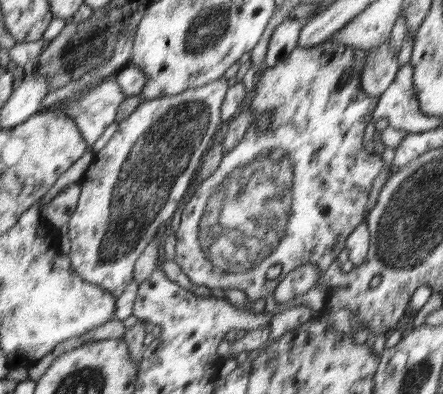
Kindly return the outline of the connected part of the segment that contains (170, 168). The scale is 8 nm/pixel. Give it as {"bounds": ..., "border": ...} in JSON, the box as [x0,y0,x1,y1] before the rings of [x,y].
{"bounds":[68,77,229,297],"border":[[[221,77],[177,95],[145,99],[127,119],[118,123],[111,140],[95,153],[92,167],[81,179],[78,204],[68,221],[71,242],[69,261],[79,279],[104,287],[115,297],[119,297],[124,287],[133,281],[137,258],[155,237],[158,227],[173,217],[223,125],[220,109],[229,87],[227,83],[227,79]]]}

